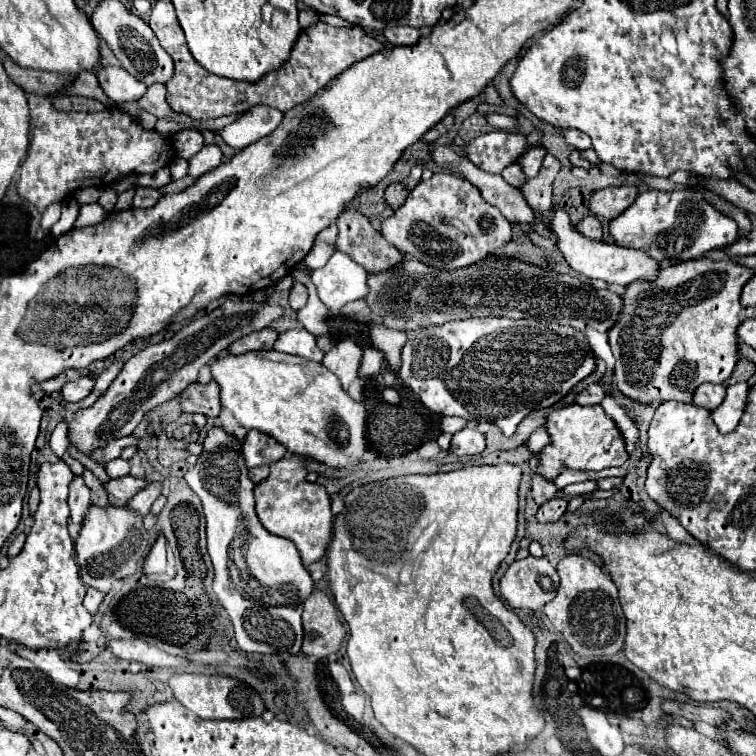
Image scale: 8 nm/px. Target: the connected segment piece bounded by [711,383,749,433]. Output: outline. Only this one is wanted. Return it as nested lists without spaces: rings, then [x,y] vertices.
[[[735,383],[735,385],[727,387],[725,401],[711,415],[721,433],[729,433],[729,431],[733,431],[733,427],[737,427],[737,423],[745,411],[745,405],[747,405],[747,393],[749,393],[747,383]]]

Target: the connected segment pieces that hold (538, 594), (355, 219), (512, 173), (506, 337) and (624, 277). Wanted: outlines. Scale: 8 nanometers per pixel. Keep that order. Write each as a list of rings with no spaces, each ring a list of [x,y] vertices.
[[[529,555],[523,561],[511,563],[505,577],[501,579],[501,595],[507,599],[507,603],[511,607],[519,607],[519,609],[537,611],[539,607],[543,607],[545,603],[549,603],[557,595],[557,589],[559,589],[559,575],[545,557],[535,559]]]
[[[347,205],[337,219],[339,235],[335,241],[335,249],[349,255],[355,263],[365,267],[365,271],[381,271],[385,267],[393,267],[401,263],[403,253],[381,239],[367,217],[355,207]]]
[[[519,159],[513,161],[511,165],[507,165],[507,167],[503,169],[503,179],[505,179],[509,185],[517,187],[517,189],[521,189],[521,187],[525,185],[527,175],[523,173],[523,169],[521,169],[521,165],[519,165]]]
[[[483,317],[483,319],[465,319],[465,321],[453,321],[453,323],[445,323],[441,327],[429,327],[421,333],[417,333],[415,339],[409,339],[403,347],[403,365],[401,365],[401,371],[399,371],[399,377],[411,387],[413,393],[417,393],[419,401],[435,411],[435,413],[441,413],[441,415],[455,415],[455,417],[463,417],[467,421],[491,421],[495,423],[507,437],[511,437],[517,429],[517,425],[535,409],[547,409],[547,407],[553,407],[555,403],[559,403],[565,395],[571,393],[571,389],[583,381],[585,377],[589,377],[593,371],[595,371],[597,363],[595,363],[595,353],[593,349],[589,347],[589,341],[585,339],[585,335],[573,327],[561,327],[557,323],[545,323],[545,321],[539,321],[539,319],[507,319],[507,317]]]
[[[563,207],[551,209],[549,213],[535,213],[539,217],[539,221],[557,237],[557,249],[561,251],[561,255],[565,257],[565,261],[581,275],[589,277],[589,279],[603,279],[609,285],[621,285],[627,287],[633,281],[653,281],[657,279],[659,273],[659,263],[655,259],[651,259],[645,251],[637,251],[631,247],[621,247],[617,243],[607,243],[603,239],[589,239],[585,235],[581,235],[571,219],[569,213]]]

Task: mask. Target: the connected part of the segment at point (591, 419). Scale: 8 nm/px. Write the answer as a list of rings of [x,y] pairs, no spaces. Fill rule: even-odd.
[[[575,403],[571,407],[563,407],[551,411],[547,415],[545,429],[551,435],[551,443],[539,451],[539,467],[537,475],[547,481],[555,481],[555,477],[565,469],[575,471],[601,471],[607,467],[621,467],[629,453],[625,451],[625,441],[611,417],[605,415],[601,405],[583,406]]]

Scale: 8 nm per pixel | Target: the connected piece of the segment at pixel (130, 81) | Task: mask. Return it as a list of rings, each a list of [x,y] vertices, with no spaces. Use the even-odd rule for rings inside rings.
[[[101,67],[97,69],[97,79],[105,95],[115,103],[137,101],[145,95],[145,83],[133,79],[123,67]]]

